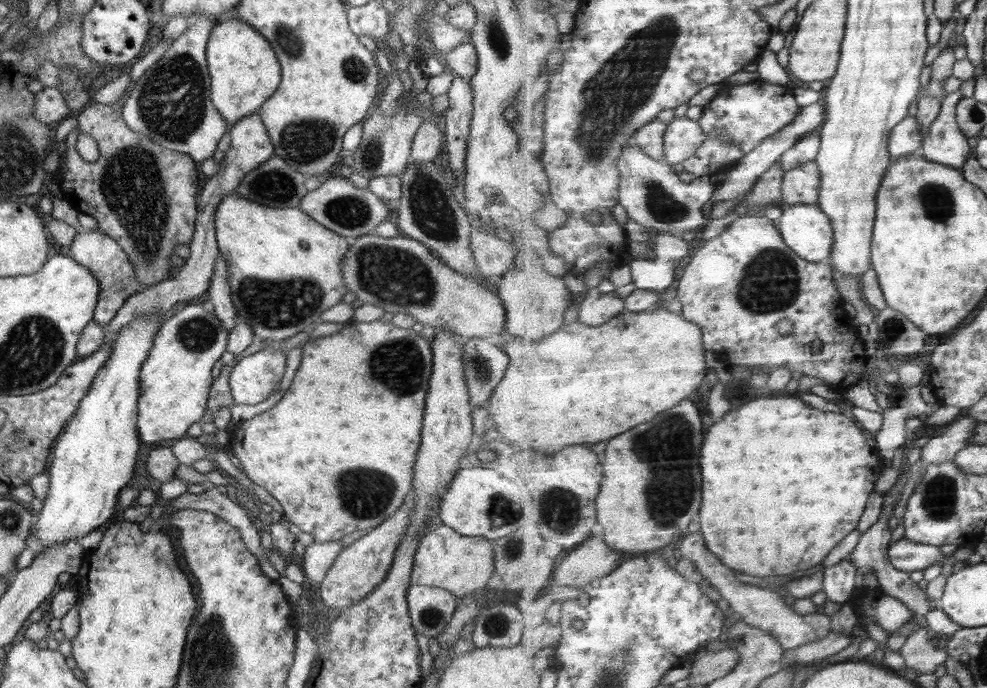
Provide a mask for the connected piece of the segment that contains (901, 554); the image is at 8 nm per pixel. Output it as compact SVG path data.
M906 538L891 543L889 552L894 567L908 573L924 571L948 558L940 545L917 543Z

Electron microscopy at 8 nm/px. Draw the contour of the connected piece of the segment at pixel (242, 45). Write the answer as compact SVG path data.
M237 16L220 18L211 30L207 45L207 69L211 78L211 102L229 126L258 112L280 85L281 66L271 44Z

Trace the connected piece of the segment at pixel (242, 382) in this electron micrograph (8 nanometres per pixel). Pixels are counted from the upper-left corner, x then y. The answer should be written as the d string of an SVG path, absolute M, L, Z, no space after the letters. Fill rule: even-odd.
M271 345L236 362L229 374L234 404L258 404L280 391L286 359L286 351Z

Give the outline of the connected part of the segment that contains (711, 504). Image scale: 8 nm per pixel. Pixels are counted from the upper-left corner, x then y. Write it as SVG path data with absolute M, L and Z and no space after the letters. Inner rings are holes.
M800 396L760 398L730 412L724 422L718 422L708 434L704 444L706 500L702 508L702 532L708 538L710 550L724 558L724 564L730 568L768 576L770 544L770 564L776 576L808 572L822 565L832 550L860 526L868 508L868 498L876 490L876 482L886 468L885 462L878 446L868 444L862 425L846 411L838 413L813 408Z

